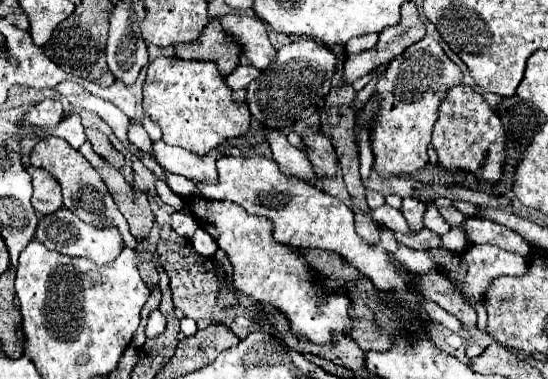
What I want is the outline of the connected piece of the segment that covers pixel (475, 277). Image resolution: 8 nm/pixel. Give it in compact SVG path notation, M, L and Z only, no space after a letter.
M470 244L462 256L468 264L468 274L464 282L454 284L470 304L482 300L494 278L502 275L520 277L528 271L528 262L520 258L520 254L500 250L498 246Z

